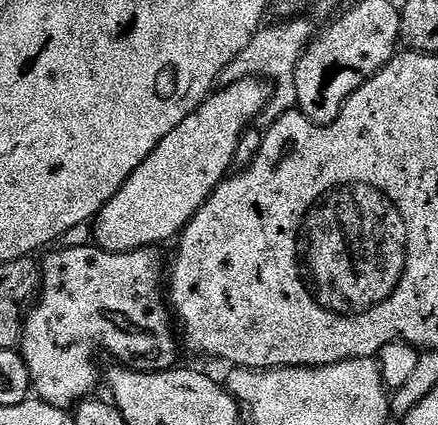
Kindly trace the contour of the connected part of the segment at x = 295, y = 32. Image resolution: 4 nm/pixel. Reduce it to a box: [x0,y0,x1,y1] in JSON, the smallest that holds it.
[221,18,317,123]

